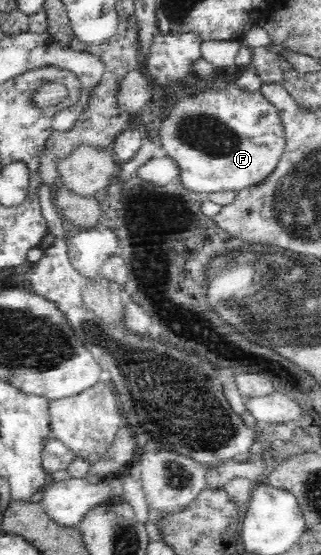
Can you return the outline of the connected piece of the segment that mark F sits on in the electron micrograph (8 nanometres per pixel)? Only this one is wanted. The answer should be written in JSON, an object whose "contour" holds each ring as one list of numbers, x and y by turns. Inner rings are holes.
{"contour":[[223,84,223,89,203,88,195,97,183,96,162,121,161,143,167,157,179,166,180,185,195,193,241,191,261,183,281,159,286,146,281,110,260,90]]}

